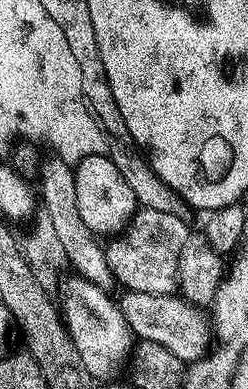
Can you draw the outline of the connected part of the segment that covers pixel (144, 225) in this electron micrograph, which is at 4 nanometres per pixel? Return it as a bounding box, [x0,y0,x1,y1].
[104,208,190,294]

